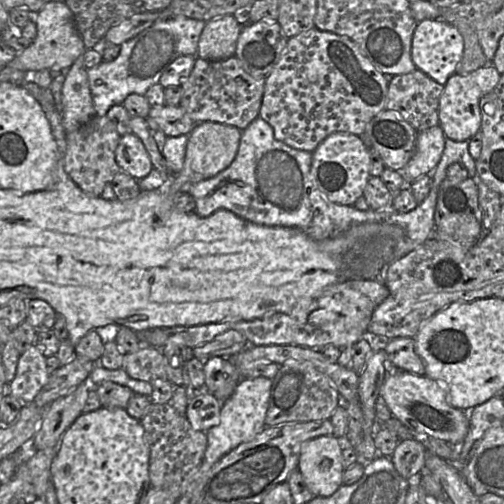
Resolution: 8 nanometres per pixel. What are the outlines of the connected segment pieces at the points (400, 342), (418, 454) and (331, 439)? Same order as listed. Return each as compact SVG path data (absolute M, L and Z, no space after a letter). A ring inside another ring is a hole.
M412 337L385 339L384 351L391 370L403 370L416 375L425 375L425 365L416 351L416 340Z
M415 439L403 440L396 447L391 460L397 472L408 480L425 468L426 452L421 442Z
M334 435L305 441L297 470L315 497L329 497L343 485L343 439Z

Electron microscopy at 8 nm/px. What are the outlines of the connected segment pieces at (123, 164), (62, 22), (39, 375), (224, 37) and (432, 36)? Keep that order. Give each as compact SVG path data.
M132 133L121 136L115 158L121 170L136 179L147 176L154 168L143 142Z
M63 1L46 3L36 14L37 36L34 41L7 66L22 71L69 68L86 50L83 40L75 26L70 8Z
M36 344L21 353L15 377L7 384L7 393L24 404L33 402L49 379L46 360L47 357Z
M233 15L206 22L198 42L197 57L216 61L235 56L242 25Z
M425 19L417 24L412 38L412 61L437 83L444 86L456 73L463 52L461 34L444 20Z

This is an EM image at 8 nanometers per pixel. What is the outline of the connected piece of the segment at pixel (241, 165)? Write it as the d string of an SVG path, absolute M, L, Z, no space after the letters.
M258 116L248 127L241 130L237 155L226 169L213 177L194 183L185 183L181 187L181 191L188 192L194 197L196 202L194 213L200 217L207 217L220 209L225 209L245 221L258 225L299 229L316 241L325 241L344 236L354 225L358 224L378 223L380 225L398 226L403 230L403 237L395 245L394 259L400 259L431 237L436 227L434 214L437 204L437 193L440 184L447 177L448 166L452 163L460 163L467 169L469 177L478 180L476 160L469 153L469 141L457 142L446 138L441 160L431 173L432 187L430 193L415 209L401 213L396 211L392 206L389 206L381 210L369 209L363 211L358 210L354 205L349 206L334 203L320 191L311 174L312 156L312 152L292 148L277 140L272 126Z

